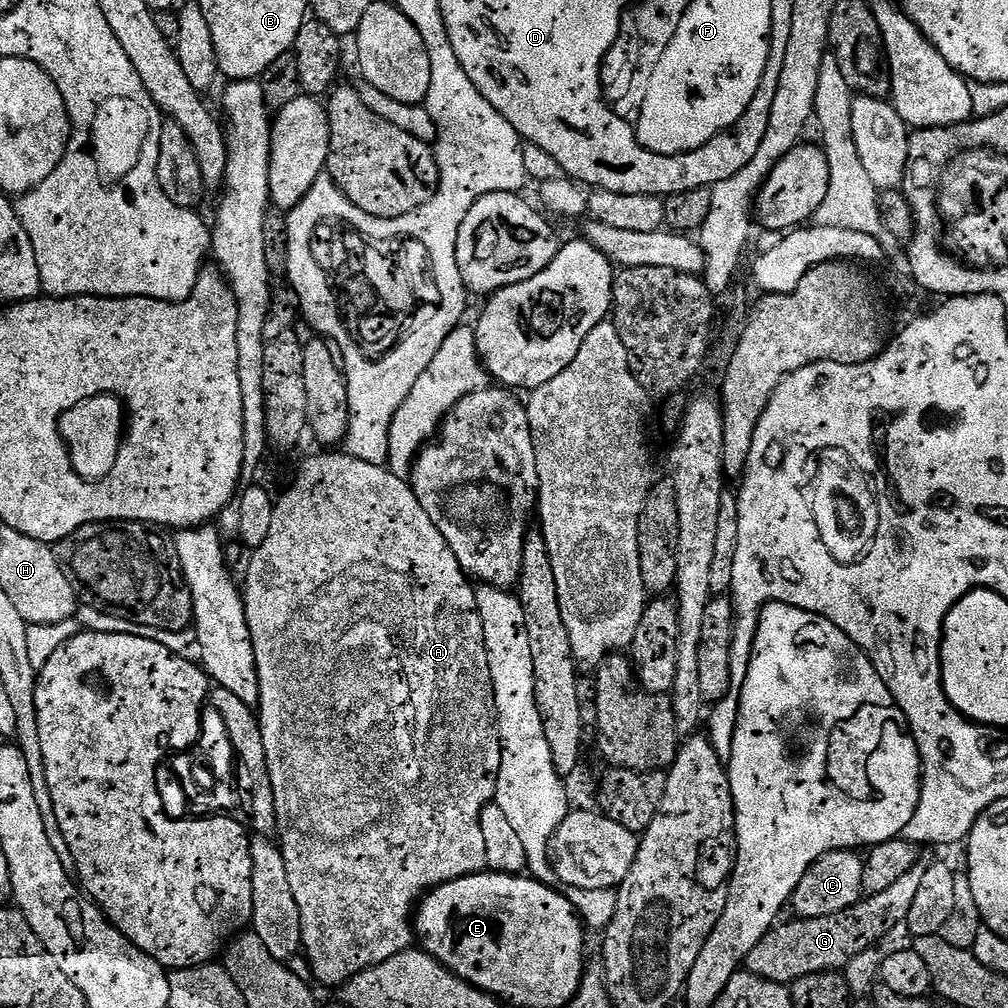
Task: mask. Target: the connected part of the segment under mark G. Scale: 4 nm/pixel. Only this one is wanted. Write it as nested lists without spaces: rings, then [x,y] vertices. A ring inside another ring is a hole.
[[[917,862],[910,874],[902,874],[894,886],[865,895],[854,906],[838,914],[809,920],[792,918],[789,924],[781,923],[773,927],[771,932],[764,935],[762,942],[750,950],[746,961],[747,971],[763,980],[791,986],[806,974],[844,970],[852,958],[879,943],[884,936],[897,931],[907,921],[928,867],[927,863]]]

